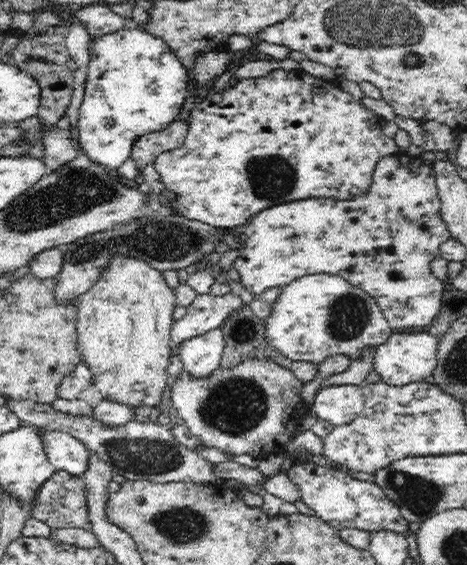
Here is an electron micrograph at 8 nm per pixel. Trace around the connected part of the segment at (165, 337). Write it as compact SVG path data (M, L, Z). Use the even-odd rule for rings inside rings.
M115 258L115 260L109 264L109 266L103 271L101 278L92 286L89 290L79 294L75 298L77 305L77 314L75 316L75 347L79 351L79 357L81 357L81 363L85 365L85 368L91 373L90 386L95 386L99 392L103 395L103 400L111 401L117 405L123 405L127 407L141 408L141 406L147 406L147 408L162 407L161 396L163 396L163 390L167 386L167 380L169 380L169 373L167 373L167 367L169 366L169 357L173 351L173 340L171 338L172 332L172 319L173 308L175 308L175 295L173 290L167 286L163 275L157 271L151 269L145 262L141 263L141 260L134 260L133 258Z

